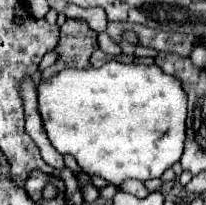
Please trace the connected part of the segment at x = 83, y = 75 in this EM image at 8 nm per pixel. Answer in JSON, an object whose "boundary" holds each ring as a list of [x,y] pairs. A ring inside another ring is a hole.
{"boundary":[[[110,61],[98,69],[90,67],[90,69],[64,69],[60,71],[54,79],[46,81],[46,83],[40,83],[38,87],[38,107],[40,107],[40,115],[42,115],[42,121],[44,121],[44,129],[52,141],[52,145],[56,147],[58,153],[70,153],[78,165],[84,169],[84,173],[88,175],[98,175],[114,185],[120,185],[122,181],[126,179],[140,179],[140,181],[146,181],[146,179],[154,179],[154,177],[160,177],[168,167],[172,167],[176,161],[180,161],[182,157],[182,151],[184,151],[184,141],[186,141],[186,109],[188,109],[188,95],[184,95],[184,87],[180,83],[180,79],[176,77],[170,77],[166,75],[164,71],[160,71],[160,67],[156,65],[136,65],[136,63],[130,63],[130,65],[124,65],[120,61]]]}

